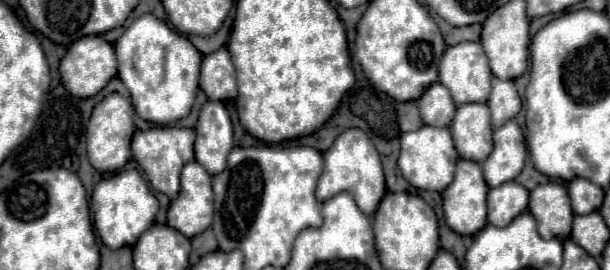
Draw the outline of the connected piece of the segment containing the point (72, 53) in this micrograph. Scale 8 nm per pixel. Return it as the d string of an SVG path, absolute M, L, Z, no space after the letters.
M101 35L83 37L83 39L75 41L69 47L67 55L61 59L59 71L61 71L61 83L63 83L63 87L73 97L79 97L79 99L93 97L93 95L97 95L109 83L109 79L113 79L117 75L117 59L115 59L113 45L107 43Z

